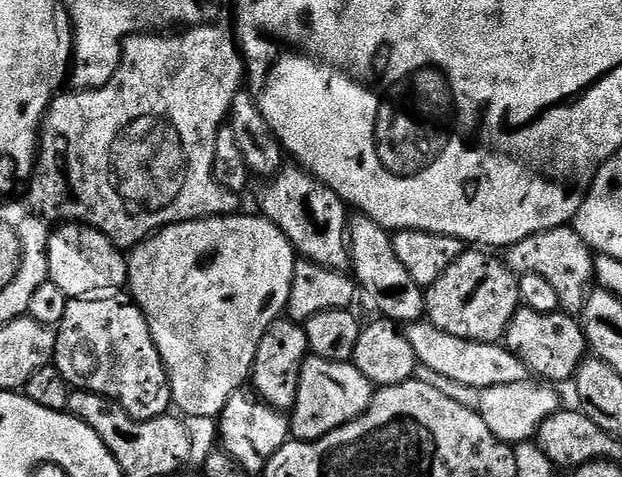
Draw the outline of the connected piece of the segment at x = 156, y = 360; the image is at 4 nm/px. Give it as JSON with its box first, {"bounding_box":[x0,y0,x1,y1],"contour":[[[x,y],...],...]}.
{"bounding_box":[54,296,173,422],"contour":[[[93,296],[73,298],[62,316],[56,335],[56,356],[54,364],[68,385],[76,390],[89,390],[114,400],[134,420],[145,422],[165,417],[173,409],[172,384],[168,368],[150,332],[150,324],[142,308],[135,301],[123,302],[120,296]]]}

